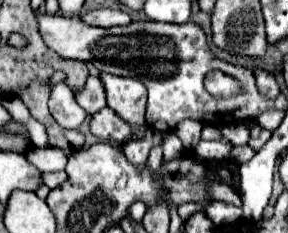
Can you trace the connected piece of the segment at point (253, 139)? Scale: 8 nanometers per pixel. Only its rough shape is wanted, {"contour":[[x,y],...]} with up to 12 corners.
{"contour":[[254,120],[252,126],[250,144],[254,150],[268,142],[270,132],[260,128]]}

